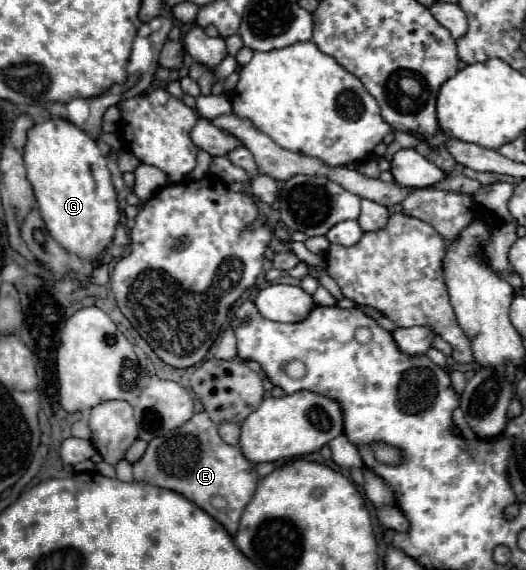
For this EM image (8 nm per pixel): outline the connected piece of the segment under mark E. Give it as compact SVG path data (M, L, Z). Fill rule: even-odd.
M204 412L194 414L180 428L150 440L144 456L134 462L132 468L134 480L180 492L202 510L212 514L212 518L216 518L232 536L238 530L240 514L244 512L244 506L252 500L258 482L256 466L244 458L238 446L228 446L220 438L216 424Z

